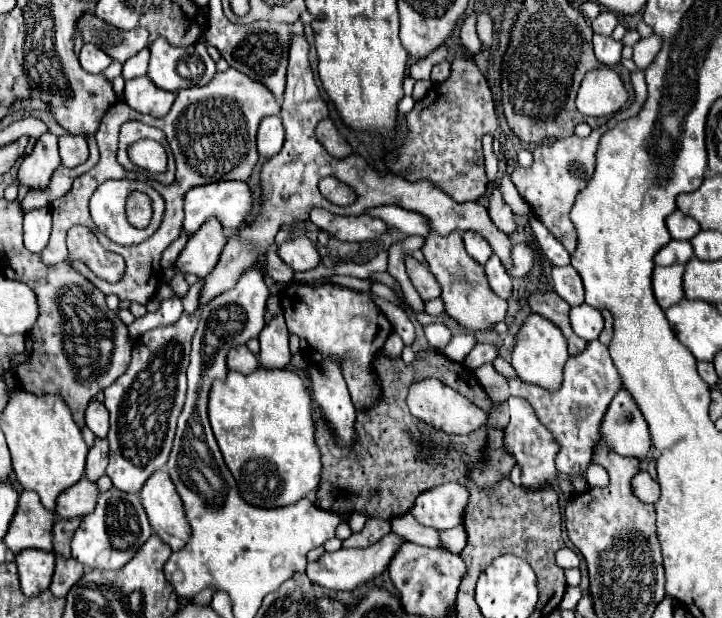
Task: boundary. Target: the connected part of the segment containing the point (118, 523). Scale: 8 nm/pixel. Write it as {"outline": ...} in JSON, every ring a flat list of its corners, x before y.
{"outline":[[110,488,108,492,100,494,94,512,88,514,78,526,78,532,74,534,74,540,72,540,72,556,90,568,118,570,128,560,134,558,134,554,150,538,150,534,152,534,152,528,140,498,136,494]]}

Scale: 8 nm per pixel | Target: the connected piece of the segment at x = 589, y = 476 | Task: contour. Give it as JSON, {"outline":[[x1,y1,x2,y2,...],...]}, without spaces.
{"outline":[[594,462,584,470,584,476,586,476,588,486,606,486,608,484,606,470,600,464,594,464]]}

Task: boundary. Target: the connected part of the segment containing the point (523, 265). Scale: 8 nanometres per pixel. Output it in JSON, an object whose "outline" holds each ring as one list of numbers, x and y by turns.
{"outline":[[516,244,512,250,514,266,510,270,510,276,514,276,514,278,524,276,534,266,534,260,536,260,536,250,532,244]]}

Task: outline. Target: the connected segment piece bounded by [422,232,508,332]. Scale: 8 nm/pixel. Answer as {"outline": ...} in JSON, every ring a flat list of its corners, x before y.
{"outline":[[436,232,428,234,422,252,430,266,430,272,434,274,434,278,438,280,442,288,440,298,444,302,444,310,454,322,458,322,460,326,472,332,488,332,492,330,494,324,506,318,506,310,508,310,506,300,502,300,500,296,492,292,492,288,488,286,484,268,466,254,460,232,450,232,446,236]]}

